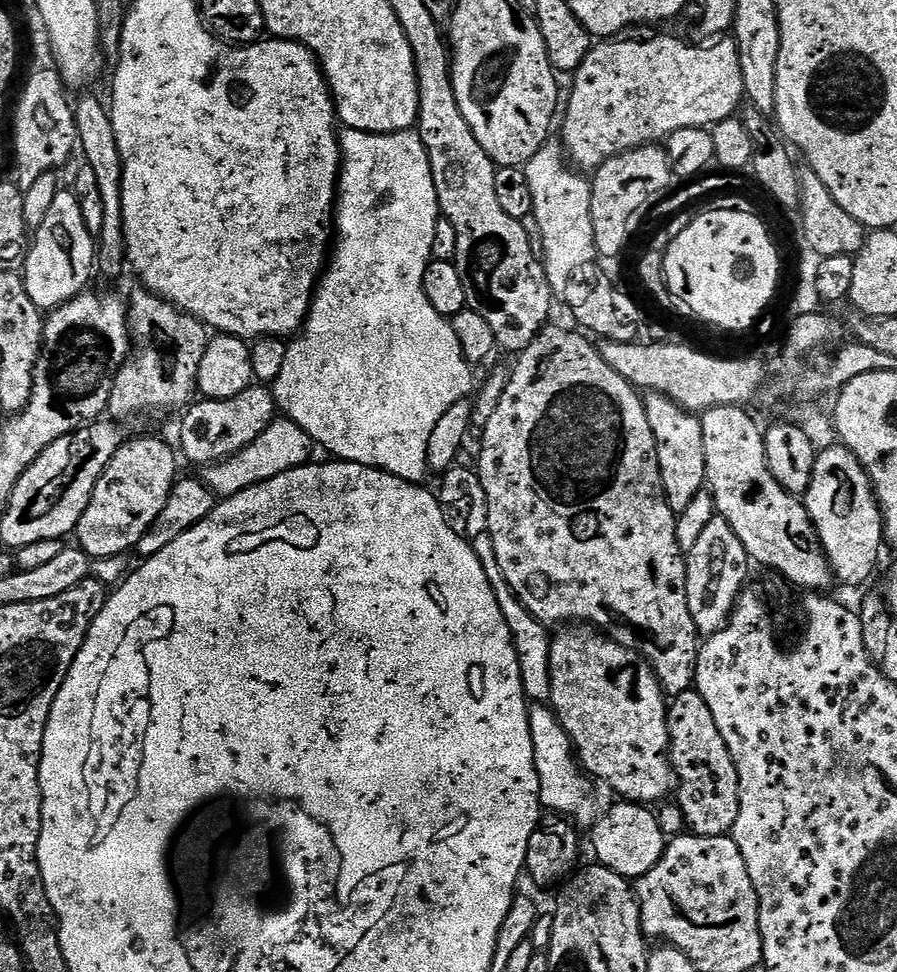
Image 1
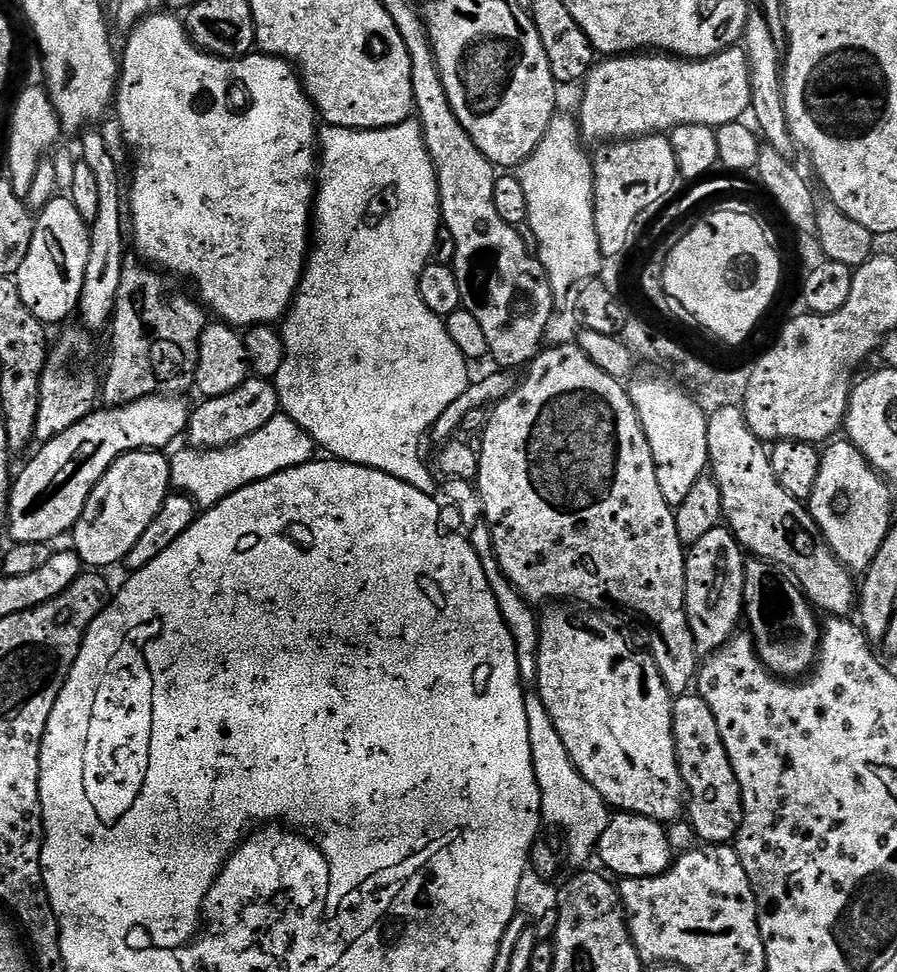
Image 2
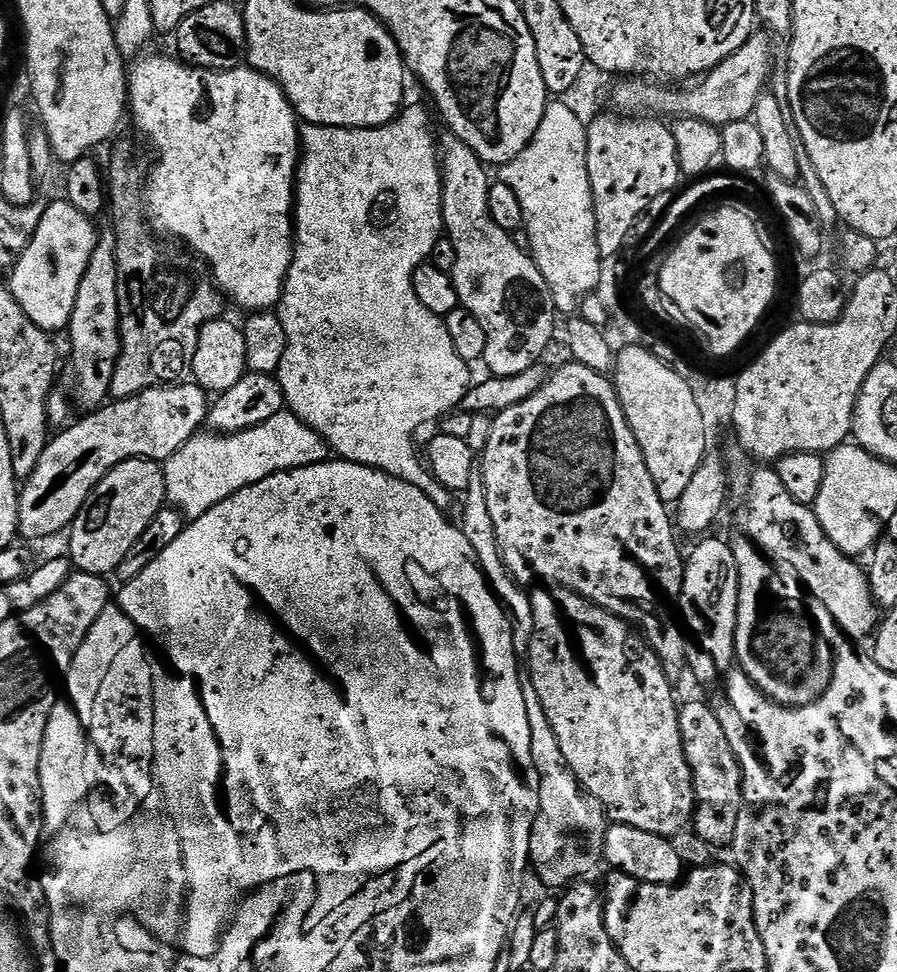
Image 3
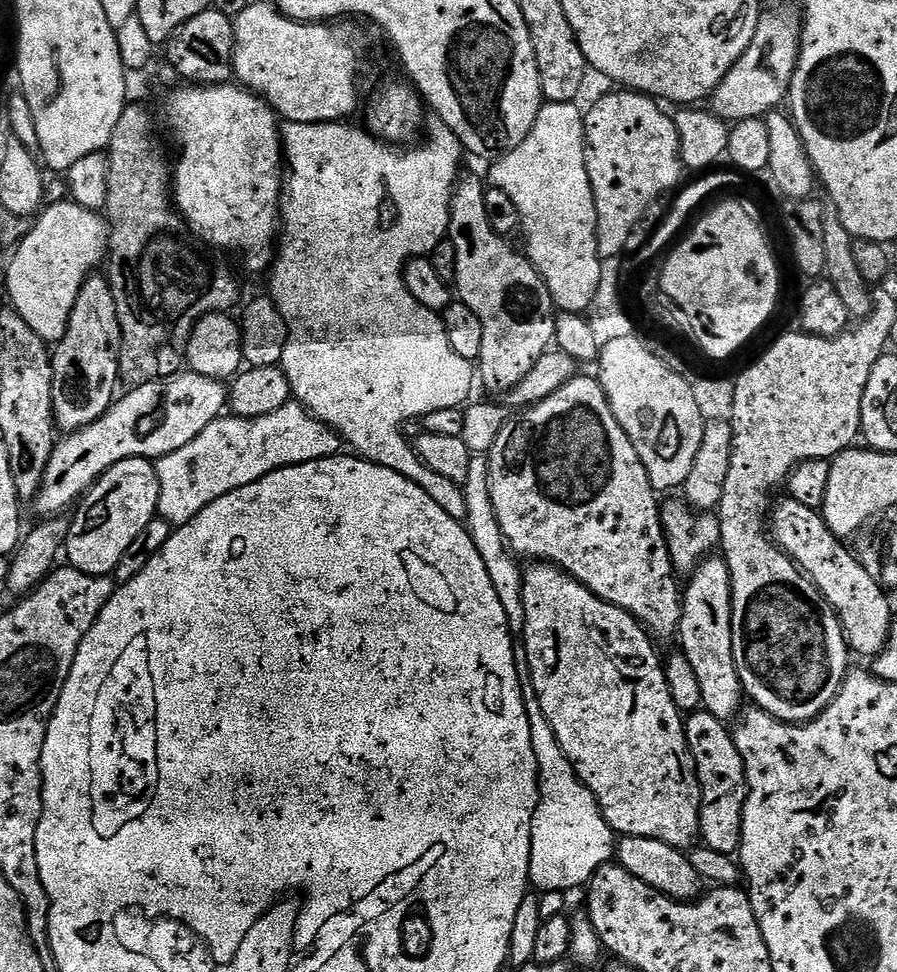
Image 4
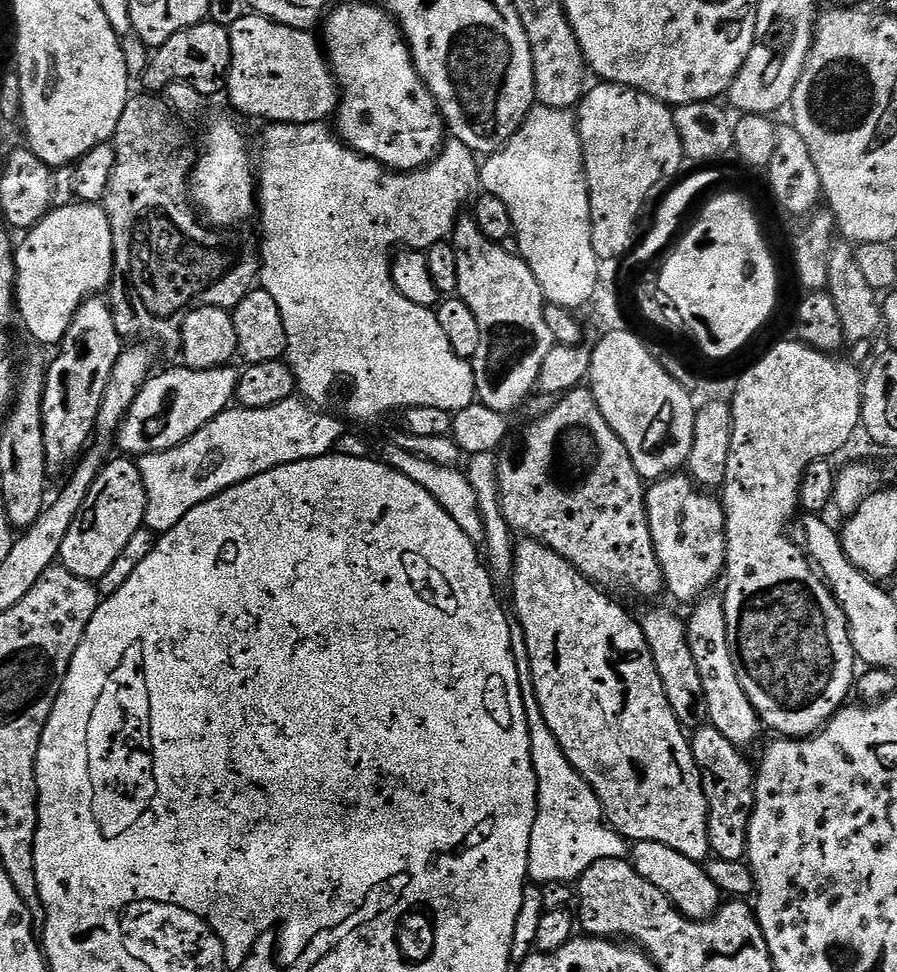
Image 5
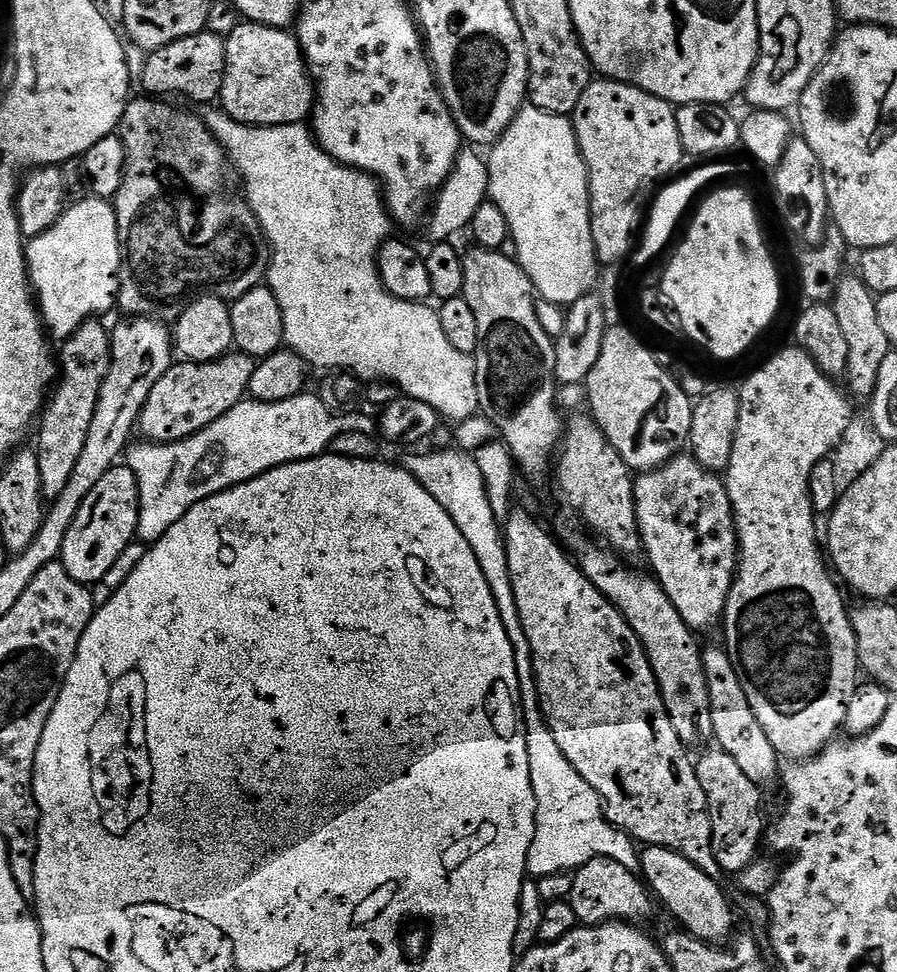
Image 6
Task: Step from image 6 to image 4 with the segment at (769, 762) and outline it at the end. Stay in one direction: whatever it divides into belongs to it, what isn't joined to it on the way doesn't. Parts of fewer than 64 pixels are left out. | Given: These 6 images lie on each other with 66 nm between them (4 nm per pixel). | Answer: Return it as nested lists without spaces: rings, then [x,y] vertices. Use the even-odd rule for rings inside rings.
[[[713,554],[696,567],[691,573],[692,580],[682,592],[682,611],[678,629],[679,648],[683,656],[694,666],[694,674],[698,677],[698,686],[702,689],[703,711],[714,714],[714,718],[732,722],[741,715],[740,703],[745,703],[744,687],[738,678],[738,666],[734,662],[734,634],[732,633],[732,579],[730,570],[723,555]]]

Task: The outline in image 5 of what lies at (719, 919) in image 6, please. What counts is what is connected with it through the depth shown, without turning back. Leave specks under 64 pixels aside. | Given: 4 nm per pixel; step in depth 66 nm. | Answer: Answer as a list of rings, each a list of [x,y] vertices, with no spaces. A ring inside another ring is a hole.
[[[637,840],[630,848],[630,863],[642,878],[654,882],[654,886],[658,886],[658,890],[662,890],[662,894],[666,894],[666,898],[670,898],[672,905],[686,918],[709,920],[720,909],[722,893],[707,876],[705,865],[670,850],[670,846]]]

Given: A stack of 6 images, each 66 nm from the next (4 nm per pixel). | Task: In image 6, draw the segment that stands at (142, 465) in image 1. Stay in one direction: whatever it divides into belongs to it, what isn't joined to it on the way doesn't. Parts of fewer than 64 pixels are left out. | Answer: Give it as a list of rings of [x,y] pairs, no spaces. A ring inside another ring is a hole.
[[[117,466],[102,474],[102,482],[86,494],[86,502],[82,502],[60,551],[59,563],[64,565],[70,578],[80,584],[97,584],[102,574],[114,566],[118,554],[137,539],[139,513],[138,482],[132,471],[126,466]]]

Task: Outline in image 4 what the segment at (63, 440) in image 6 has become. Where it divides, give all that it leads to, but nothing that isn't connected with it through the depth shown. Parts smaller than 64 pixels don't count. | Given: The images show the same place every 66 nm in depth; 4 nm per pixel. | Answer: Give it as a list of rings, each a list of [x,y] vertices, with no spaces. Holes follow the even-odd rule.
[[[107,275],[86,277],[68,319],[66,334],[52,352],[52,413],[61,433],[75,434],[81,428],[89,428],[108,413],[117,399],[120,350],[124,343],[117,303],[117,293],[110,286]]]

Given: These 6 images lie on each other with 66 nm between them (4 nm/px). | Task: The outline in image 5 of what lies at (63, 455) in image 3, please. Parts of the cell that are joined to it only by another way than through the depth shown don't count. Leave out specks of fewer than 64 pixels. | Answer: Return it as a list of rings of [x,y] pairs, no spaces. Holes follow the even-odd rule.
[[[179,367],[172,368],[161,376],[153,375],[140,389],[118,436],[128,451],[125,453],[149,456],[151,452],[169,452],[171,448],[185,444],[193,434],[205,428],[236,400],[236,387],[240,385],[240,377],[235,367]]]

